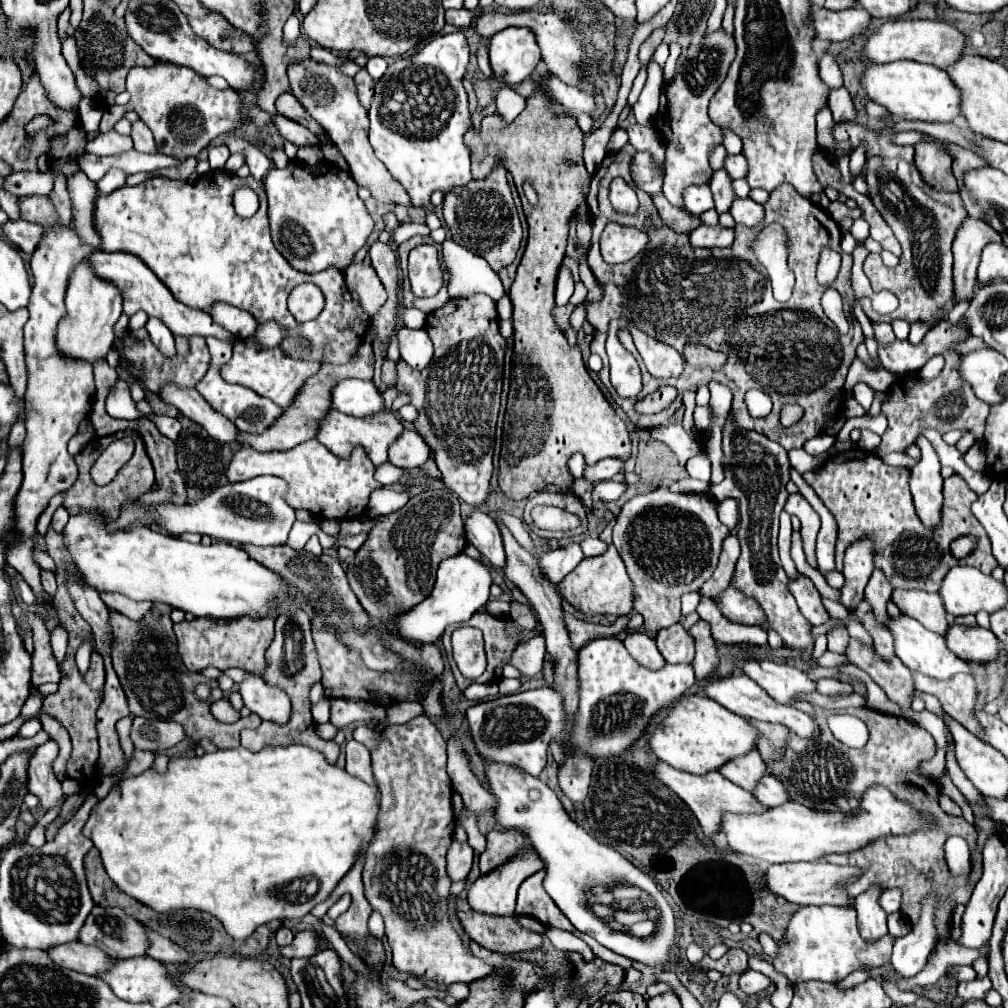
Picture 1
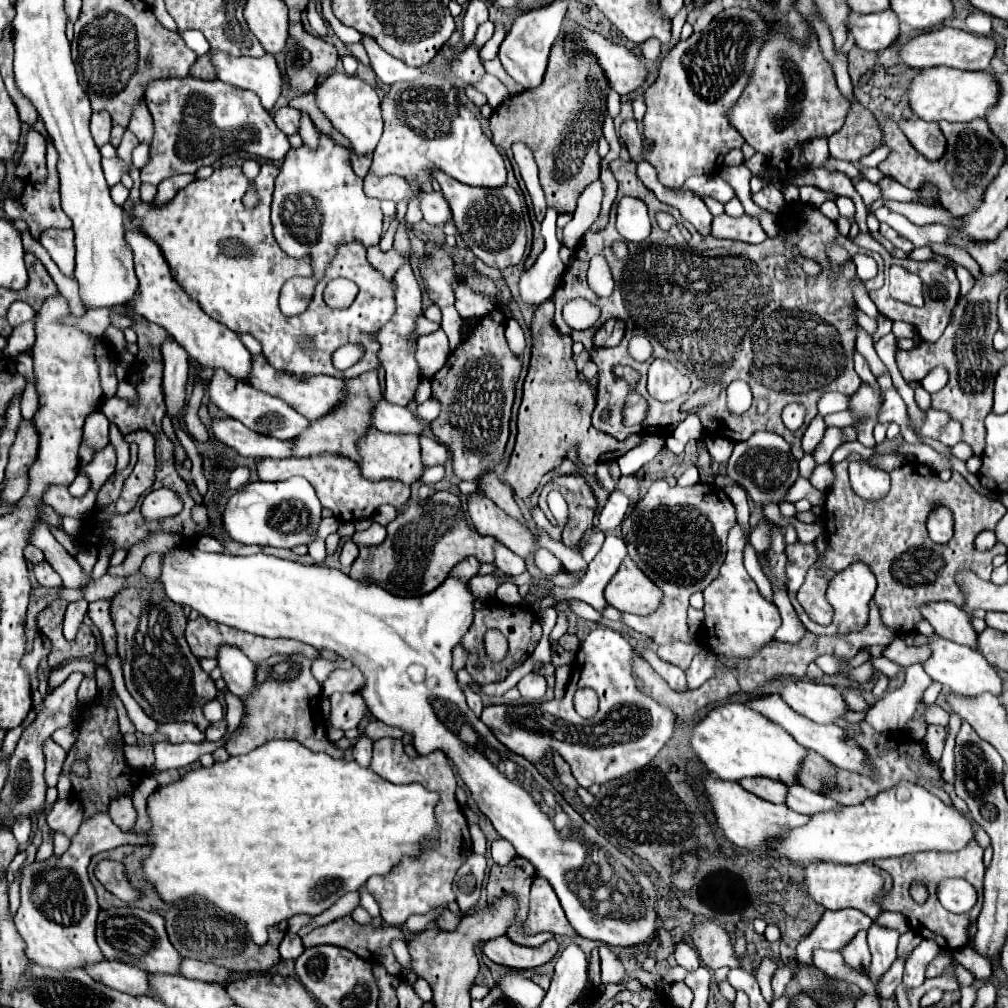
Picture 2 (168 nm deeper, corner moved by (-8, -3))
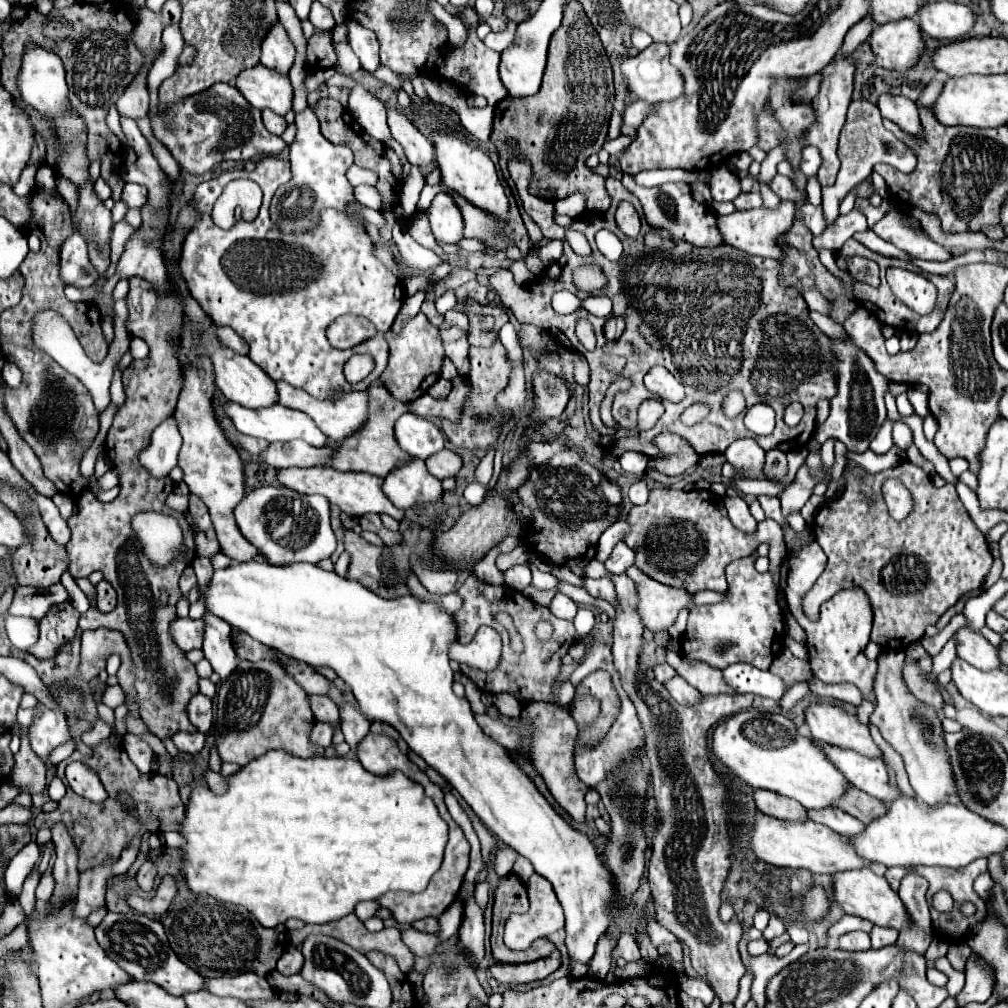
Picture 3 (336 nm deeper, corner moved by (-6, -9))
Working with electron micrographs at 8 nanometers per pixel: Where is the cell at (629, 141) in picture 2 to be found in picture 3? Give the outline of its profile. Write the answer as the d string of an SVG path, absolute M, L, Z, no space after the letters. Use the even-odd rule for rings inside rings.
M635 100L631 106L627 106L627 110L625 110L625 114L623 114L621 134L634 135L637 128L641 126L641 122L647 118L649 110L653 110L653 104L641 102L641 100Z

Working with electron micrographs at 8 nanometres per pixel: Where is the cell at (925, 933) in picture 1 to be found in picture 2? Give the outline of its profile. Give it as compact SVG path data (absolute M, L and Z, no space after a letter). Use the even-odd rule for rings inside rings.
M921 940L921 944L913 948L913 952L905 960L903 982L907 984L907 988L915 988L923 984L925 968L937 956L937 952L939 952L939 946L933 940Z

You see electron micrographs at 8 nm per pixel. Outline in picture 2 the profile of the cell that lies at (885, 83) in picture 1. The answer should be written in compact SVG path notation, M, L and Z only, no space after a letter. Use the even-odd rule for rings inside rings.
M935 66L919 70L919 74L905 88L909 106L917 118L927 122L971 122L975 118L985 118L987 110L997 102L997 82L985 72L965 72L947 66Z

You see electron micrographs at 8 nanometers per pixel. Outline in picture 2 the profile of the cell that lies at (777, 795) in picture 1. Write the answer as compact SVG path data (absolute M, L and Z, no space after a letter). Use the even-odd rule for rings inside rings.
M795 784L795 788L789 788L785 804L787 804L787 808L791 808L799 814L815 814L815 812L839 808L839 804L835 800L831 800L819 792L811 792L799 784Z

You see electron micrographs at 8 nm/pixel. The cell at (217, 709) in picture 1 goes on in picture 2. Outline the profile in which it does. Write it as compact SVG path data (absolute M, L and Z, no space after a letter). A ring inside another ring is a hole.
M213 700L213 702L205 704L203 712L205 712L205 718L207 718L209 722L219 722L219 720L223 720L223 716L225 716L223 706L219 704L219 700Z

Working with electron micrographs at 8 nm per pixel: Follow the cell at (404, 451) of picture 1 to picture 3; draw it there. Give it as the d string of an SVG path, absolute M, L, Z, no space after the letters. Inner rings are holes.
M441 450L441 452L427 458L427 470L439 480L455 478L457 472L461 470L461 466L463 466L461 456L451 450Z

